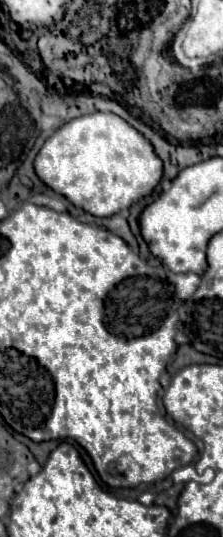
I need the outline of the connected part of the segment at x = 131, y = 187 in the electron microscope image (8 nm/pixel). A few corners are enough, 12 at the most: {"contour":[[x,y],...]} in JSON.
{"contour":[[99,111],[57,129],[33,161],[95,217],[151,193],[151,143]]}

